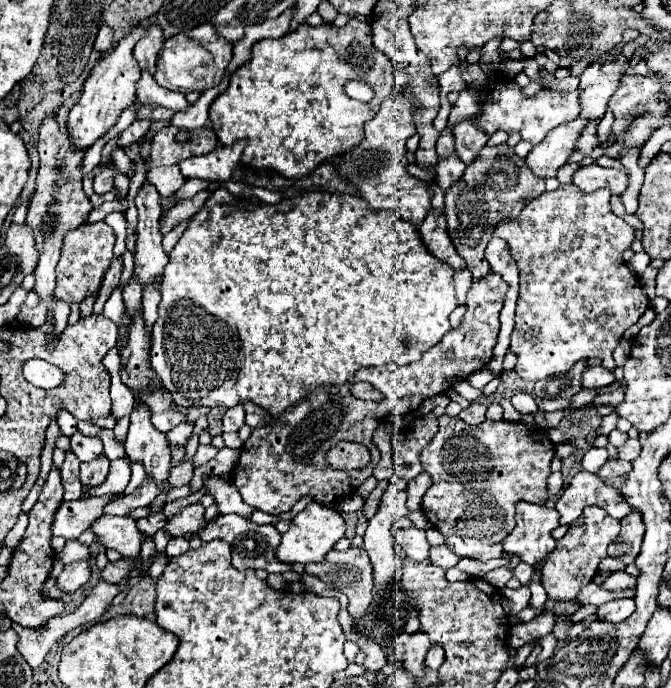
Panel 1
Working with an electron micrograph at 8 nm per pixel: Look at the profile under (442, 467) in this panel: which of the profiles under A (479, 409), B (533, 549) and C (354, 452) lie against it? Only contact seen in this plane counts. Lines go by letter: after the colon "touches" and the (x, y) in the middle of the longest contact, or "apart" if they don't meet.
A: touches (469, 423)
B: touches (515, 519)
C: apart

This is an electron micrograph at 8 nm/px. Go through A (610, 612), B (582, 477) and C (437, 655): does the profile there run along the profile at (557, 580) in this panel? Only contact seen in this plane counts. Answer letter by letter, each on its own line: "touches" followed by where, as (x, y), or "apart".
A: apart
B: touches (598, 507)
C: apart

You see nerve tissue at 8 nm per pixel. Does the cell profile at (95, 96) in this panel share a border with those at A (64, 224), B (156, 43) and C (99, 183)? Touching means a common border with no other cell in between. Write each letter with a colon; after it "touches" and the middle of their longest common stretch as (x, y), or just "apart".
A: touches (69, 139)
B: touches (134, 46)
C: apart

